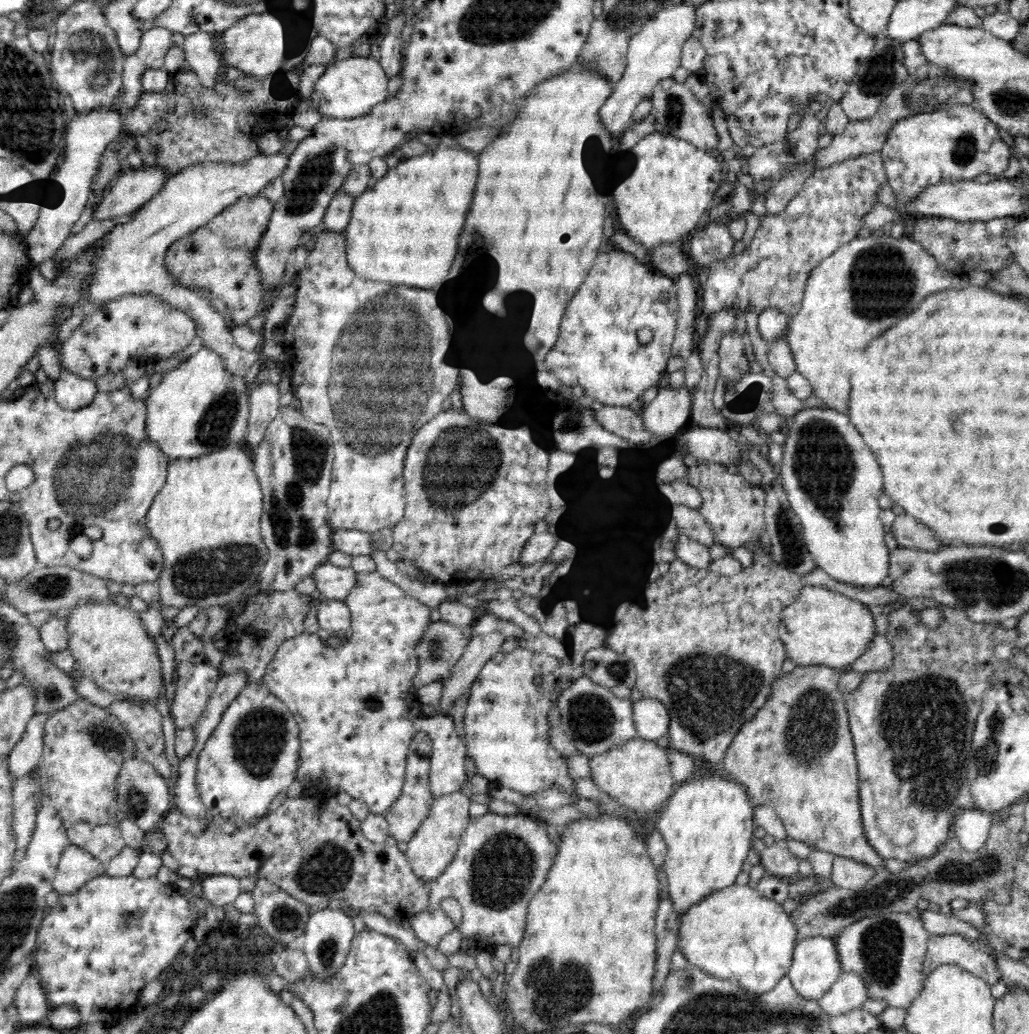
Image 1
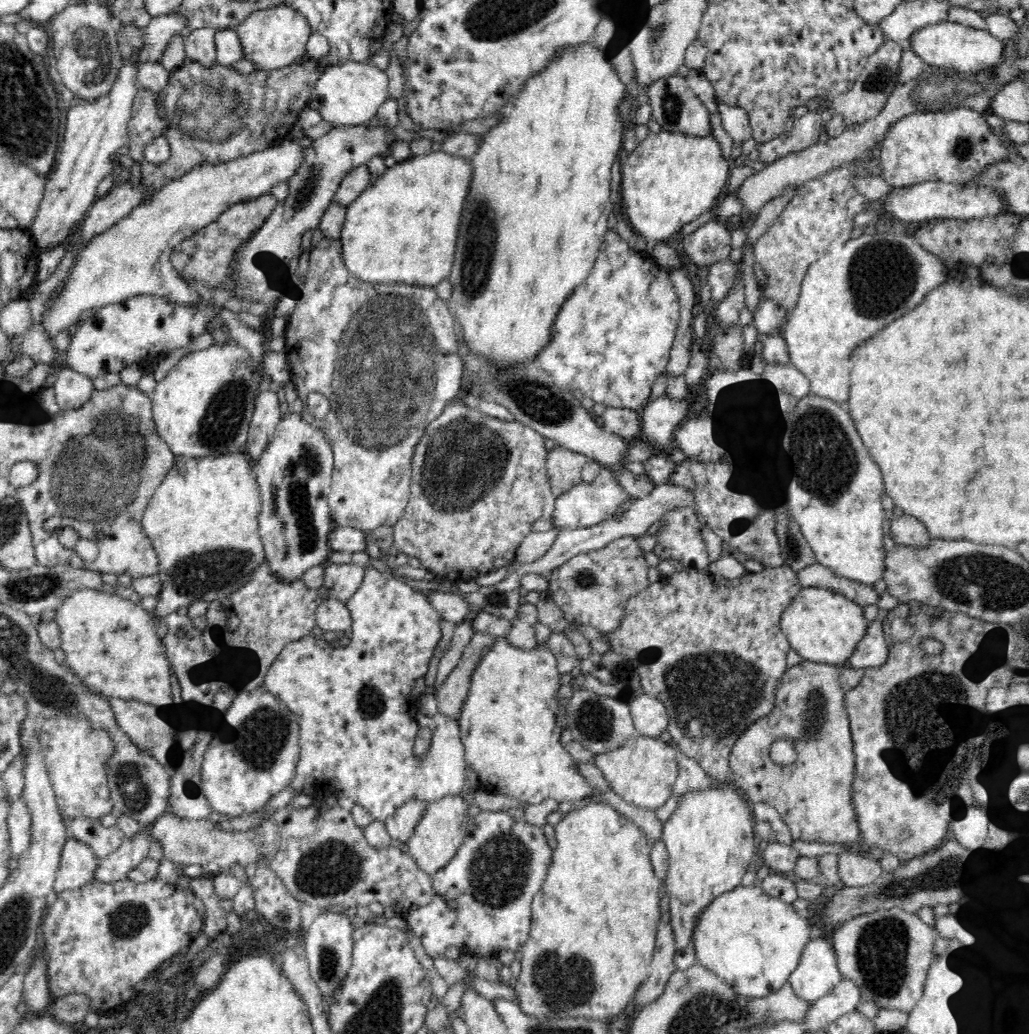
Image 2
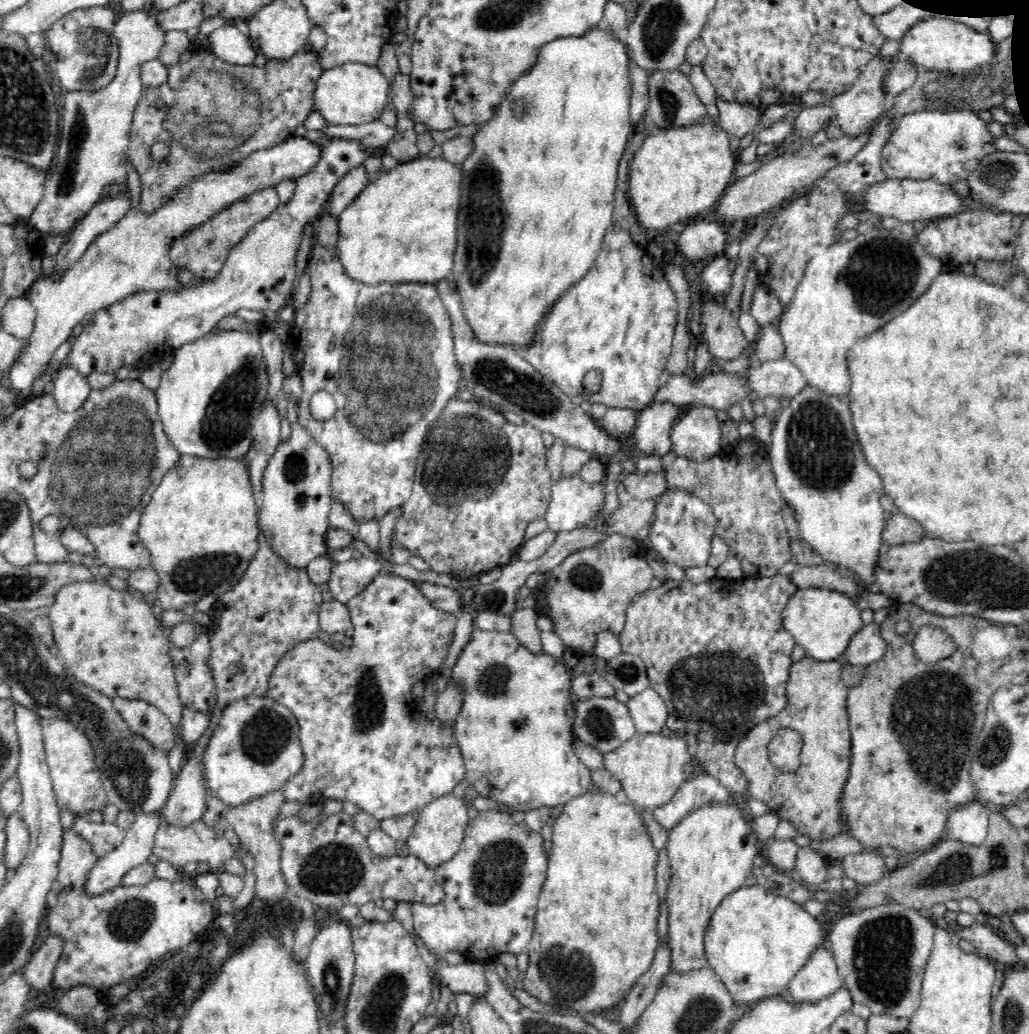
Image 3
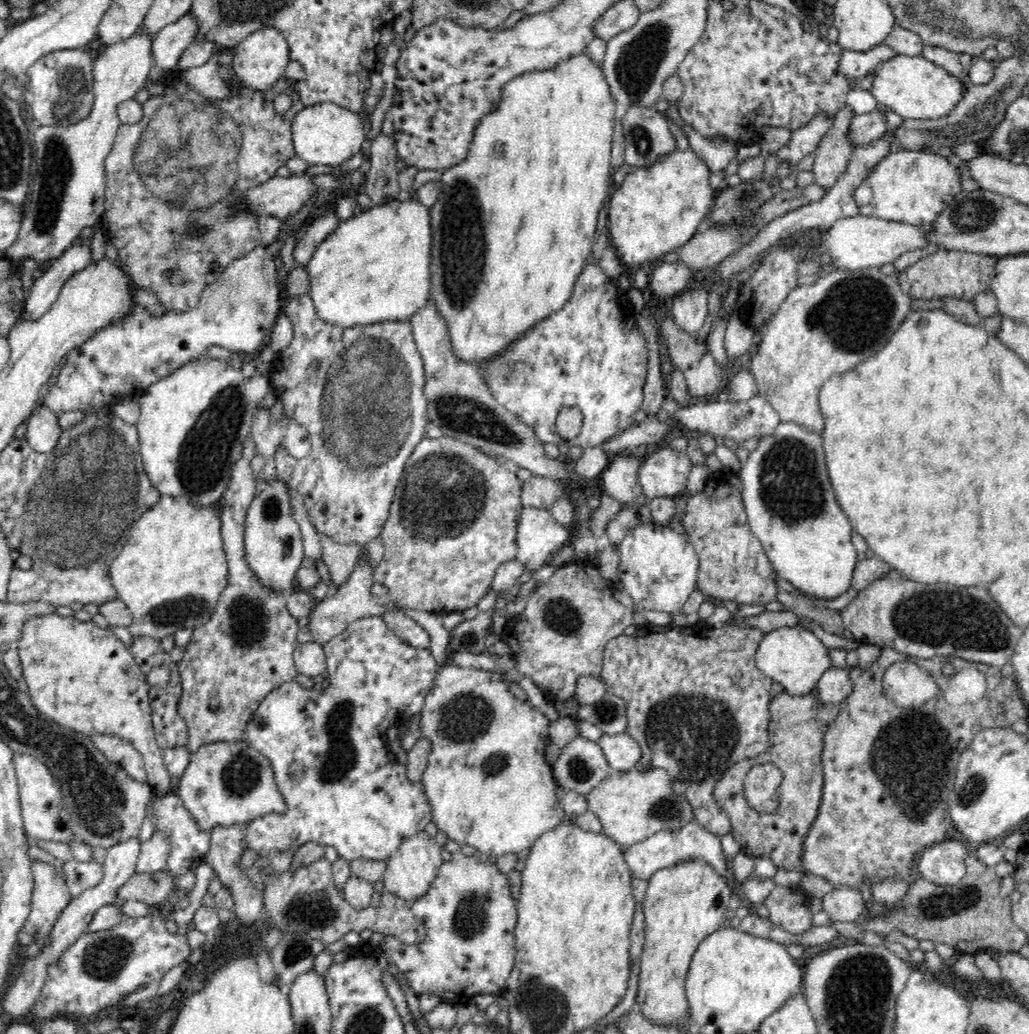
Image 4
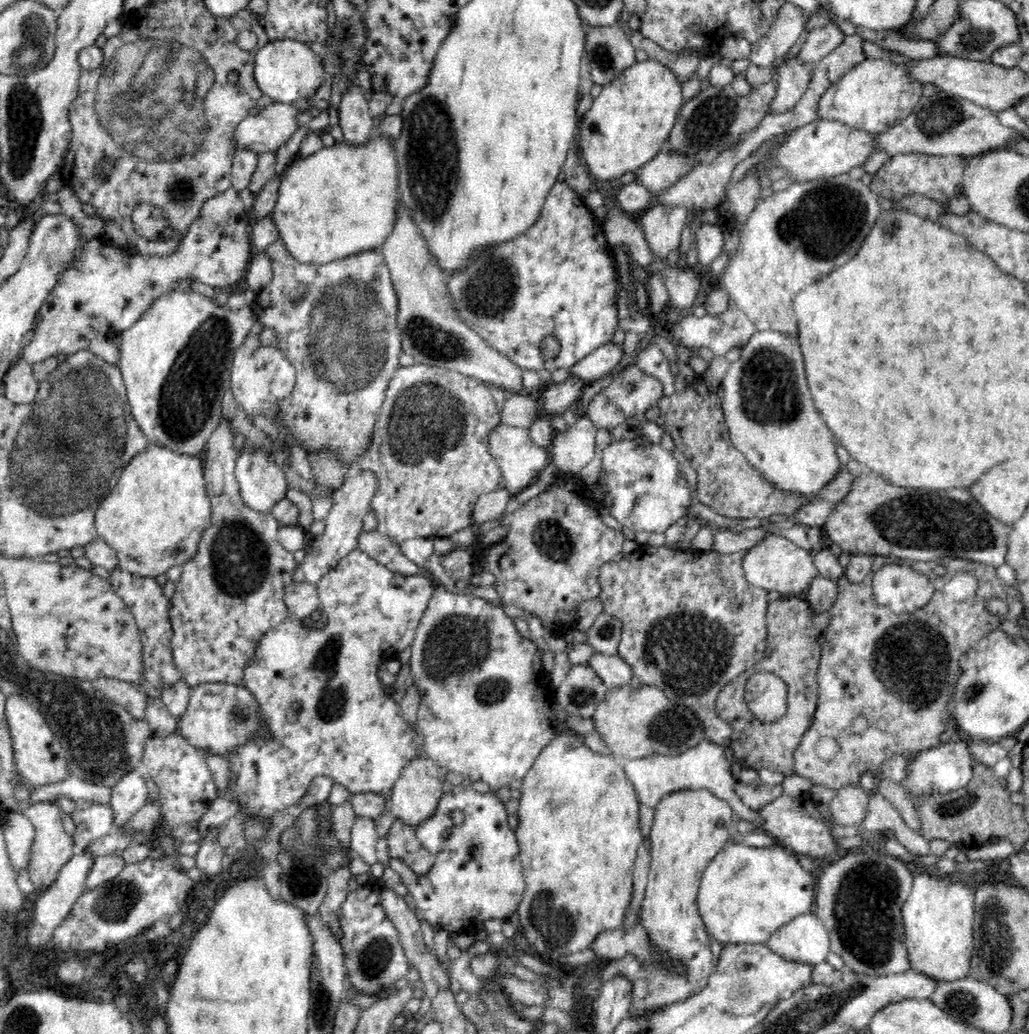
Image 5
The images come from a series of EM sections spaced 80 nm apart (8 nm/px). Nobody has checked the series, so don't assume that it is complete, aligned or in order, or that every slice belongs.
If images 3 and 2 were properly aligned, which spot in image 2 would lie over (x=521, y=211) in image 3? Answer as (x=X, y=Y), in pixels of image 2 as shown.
(x=521, y=211)

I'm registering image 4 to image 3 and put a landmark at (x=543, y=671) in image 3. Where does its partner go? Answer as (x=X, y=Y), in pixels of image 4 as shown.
(x=517, y=711)

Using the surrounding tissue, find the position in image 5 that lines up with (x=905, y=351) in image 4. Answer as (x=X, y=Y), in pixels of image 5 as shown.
(x=879, y=257)

